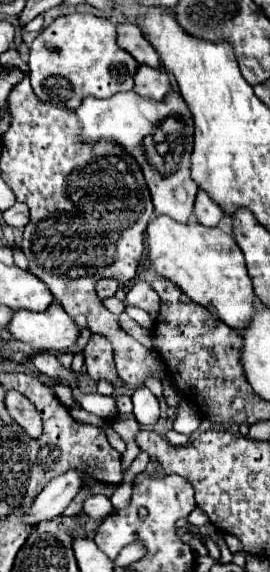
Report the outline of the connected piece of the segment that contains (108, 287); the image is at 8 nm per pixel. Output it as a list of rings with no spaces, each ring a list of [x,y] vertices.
[[[100,278],[100,282],[96,284],[96,292],[98,296],[104,300],[104,298],[110,298],[114,296],[118,290],[118,282],[114,278]]]

